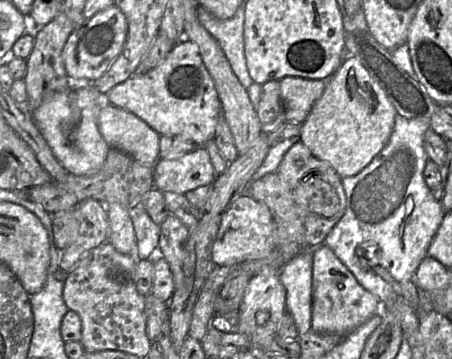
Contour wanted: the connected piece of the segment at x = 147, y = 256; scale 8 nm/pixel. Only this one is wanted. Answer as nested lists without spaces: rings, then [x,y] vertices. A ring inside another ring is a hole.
[[[142,204],[129,210],[137,239],[136,260],[151,260],[155,248],[158,247],[161,227],[155,224]]]

